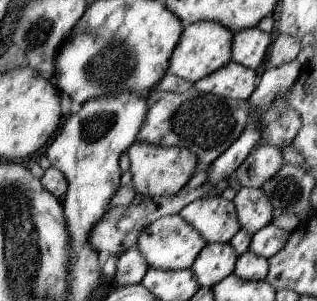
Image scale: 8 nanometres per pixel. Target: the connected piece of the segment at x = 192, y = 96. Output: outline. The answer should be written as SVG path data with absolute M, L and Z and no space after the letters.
M193 84L186 92L158 92L154 89L149 93L147 101L149 113L137 141L158 146L179 146L189 150L197 157L198 166L194 174L196 177L207 171L210 165L236 142L249 119L247 101L204 94L198 92Z

